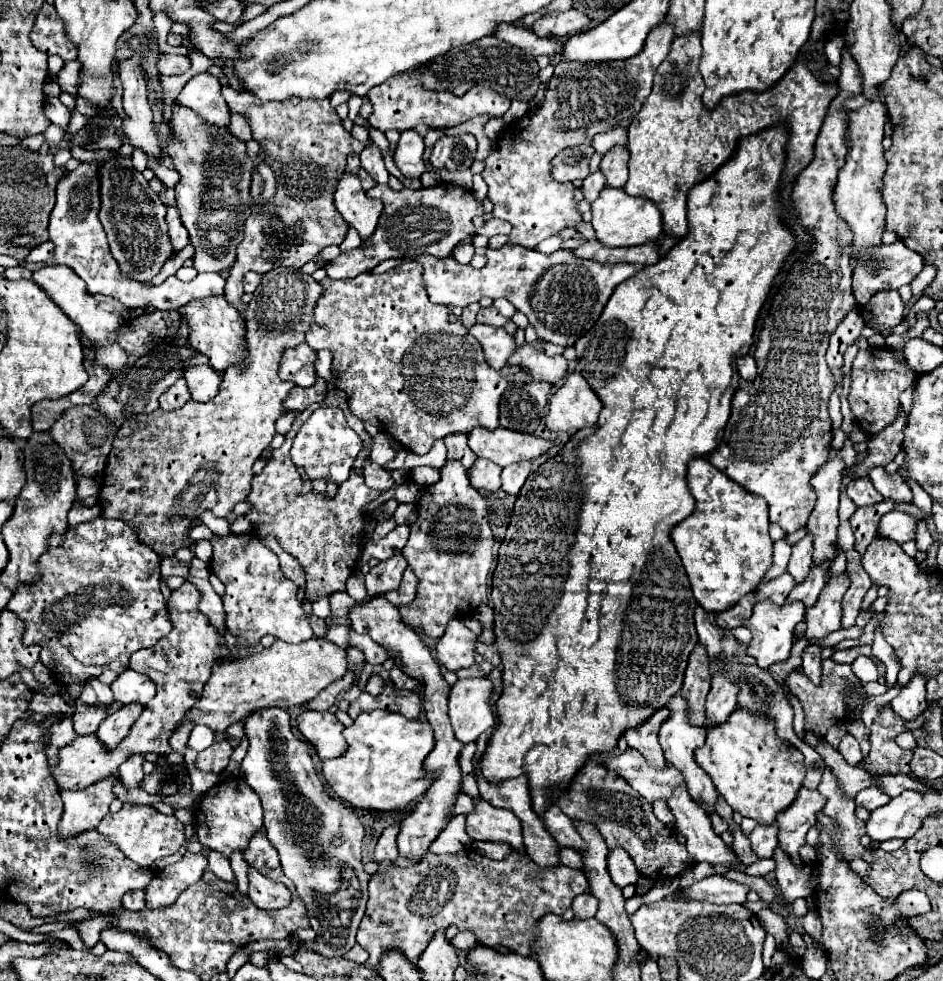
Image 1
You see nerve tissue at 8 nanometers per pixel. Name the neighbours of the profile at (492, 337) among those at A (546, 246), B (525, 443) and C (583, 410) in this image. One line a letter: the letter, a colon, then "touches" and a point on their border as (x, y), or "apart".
A: apart
B: apart
C: apart

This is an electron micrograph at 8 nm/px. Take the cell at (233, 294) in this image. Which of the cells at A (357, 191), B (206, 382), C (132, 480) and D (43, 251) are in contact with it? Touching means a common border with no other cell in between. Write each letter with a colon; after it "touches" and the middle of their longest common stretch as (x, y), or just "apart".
A: touches (333, 200)
B: apart
C: touches (283, 266)
D: apart

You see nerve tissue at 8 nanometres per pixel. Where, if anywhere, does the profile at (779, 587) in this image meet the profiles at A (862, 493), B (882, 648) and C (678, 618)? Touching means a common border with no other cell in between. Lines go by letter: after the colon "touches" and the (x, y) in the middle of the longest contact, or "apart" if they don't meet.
A: apart
B: apart
C: apart

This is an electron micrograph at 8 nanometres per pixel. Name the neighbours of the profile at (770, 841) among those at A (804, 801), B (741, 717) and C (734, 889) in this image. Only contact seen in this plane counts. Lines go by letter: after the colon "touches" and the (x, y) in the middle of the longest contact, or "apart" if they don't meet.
A: touches (776, 835)
B: touches (766, 824)
C: apart

